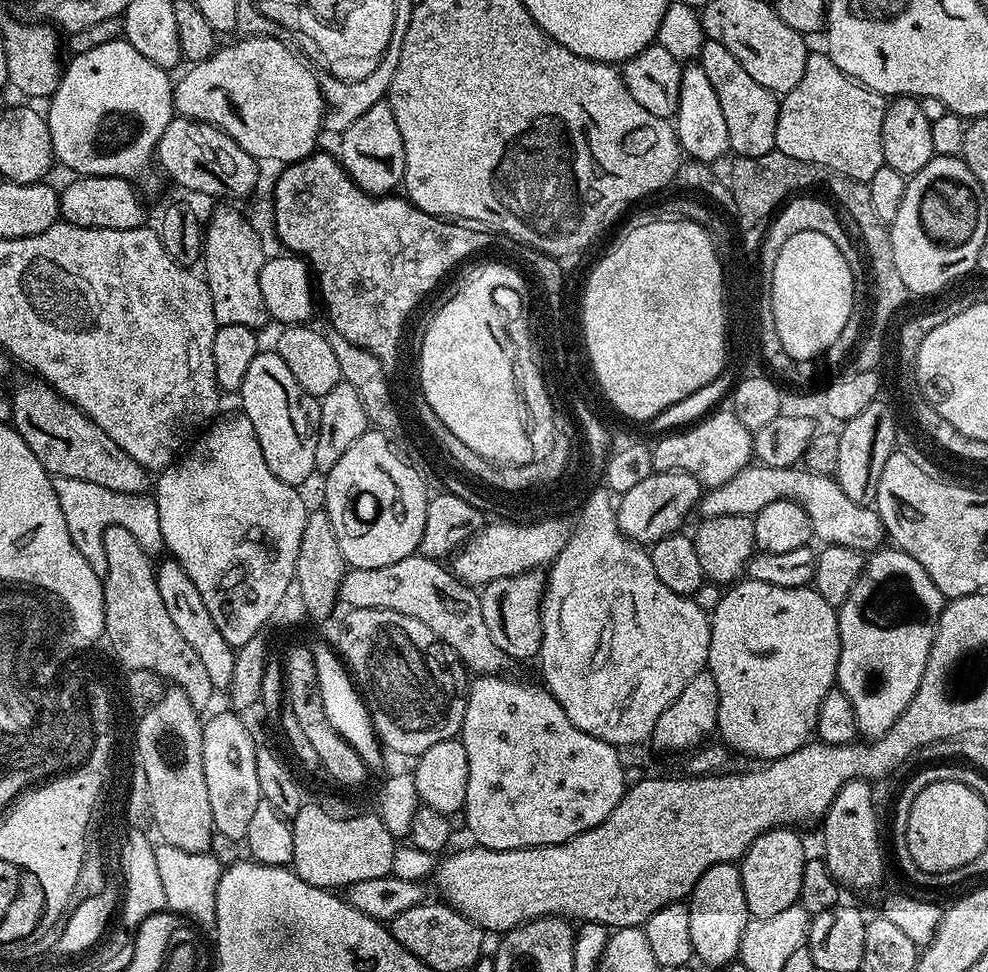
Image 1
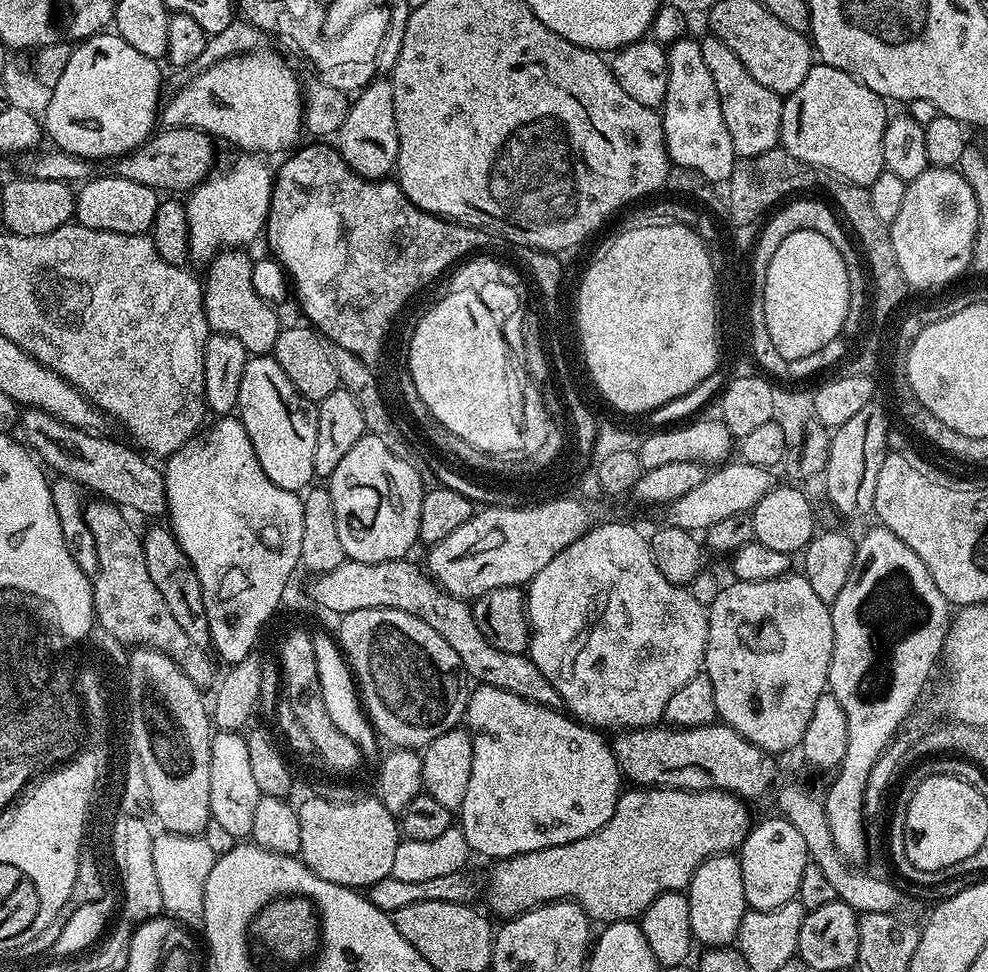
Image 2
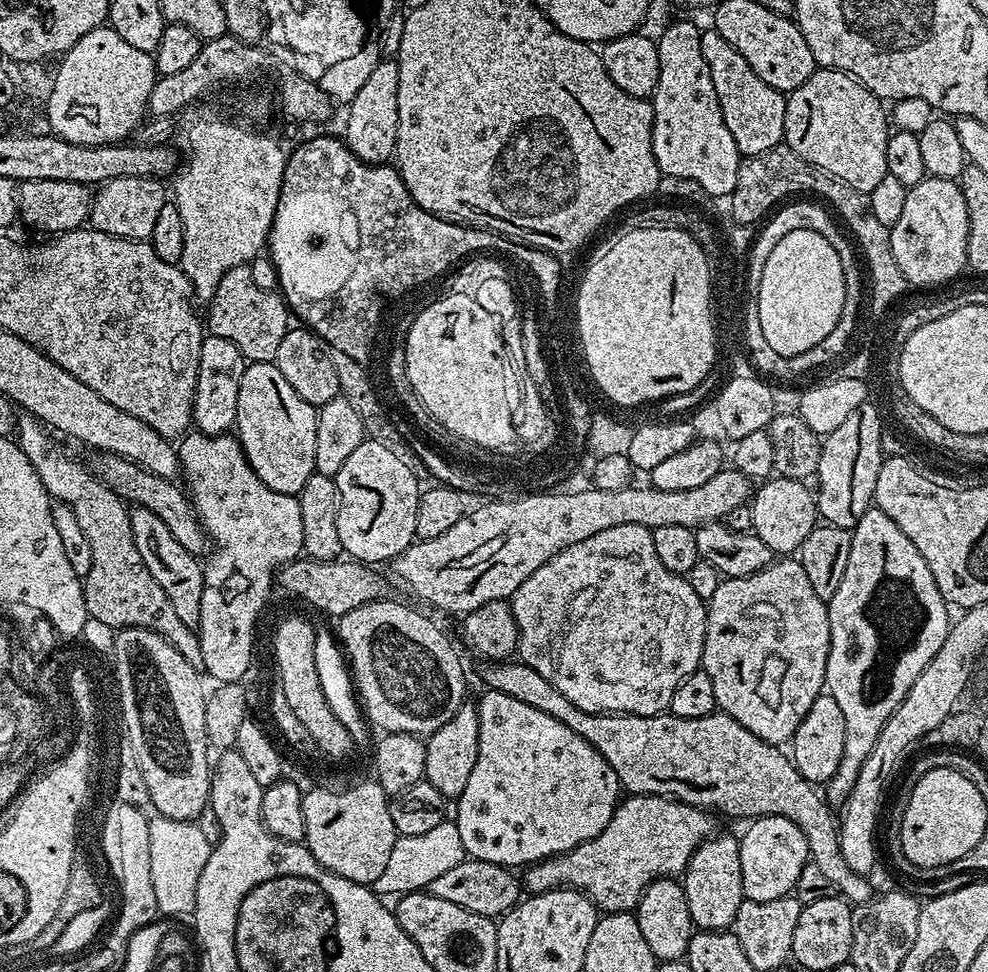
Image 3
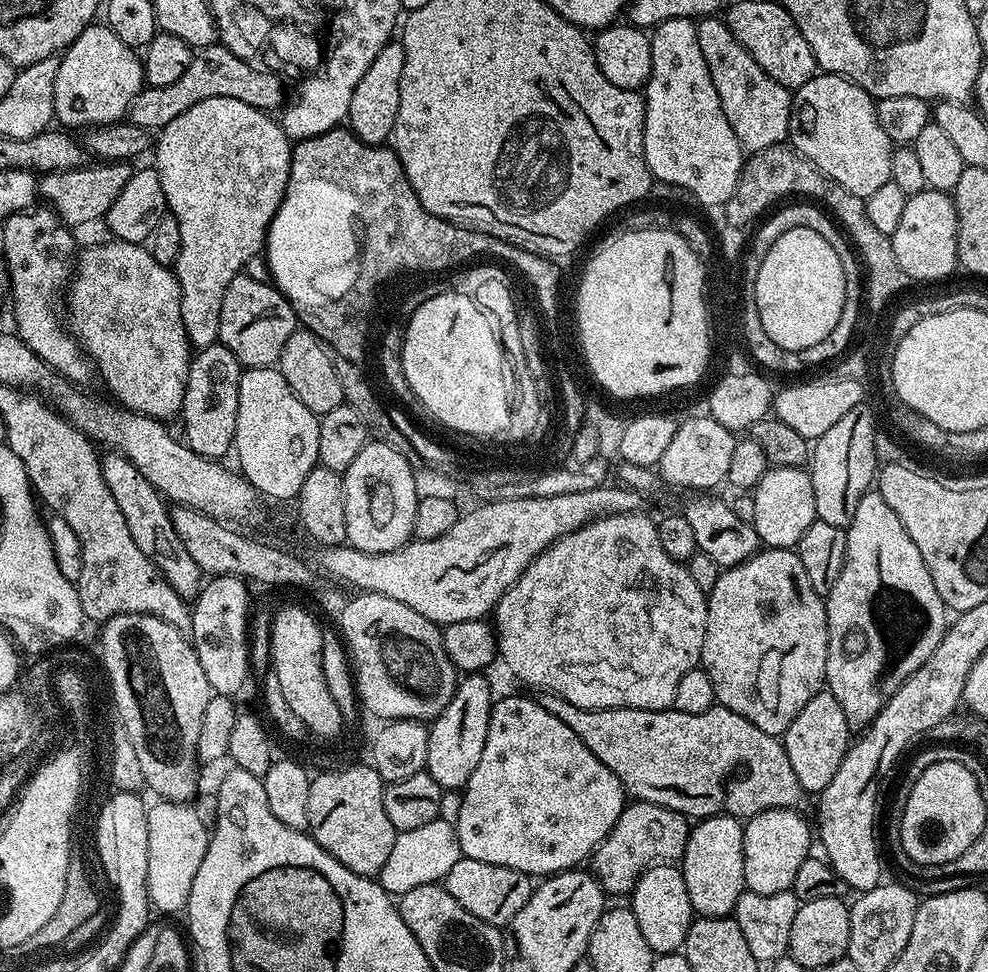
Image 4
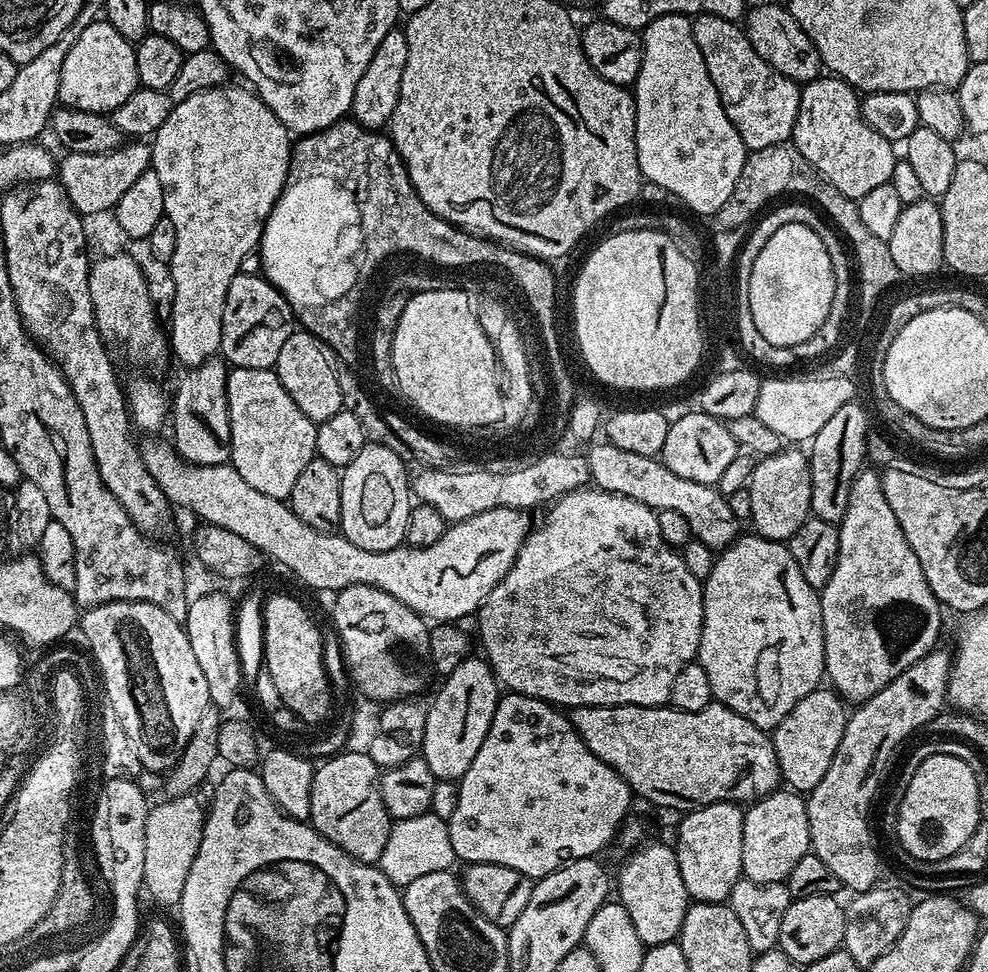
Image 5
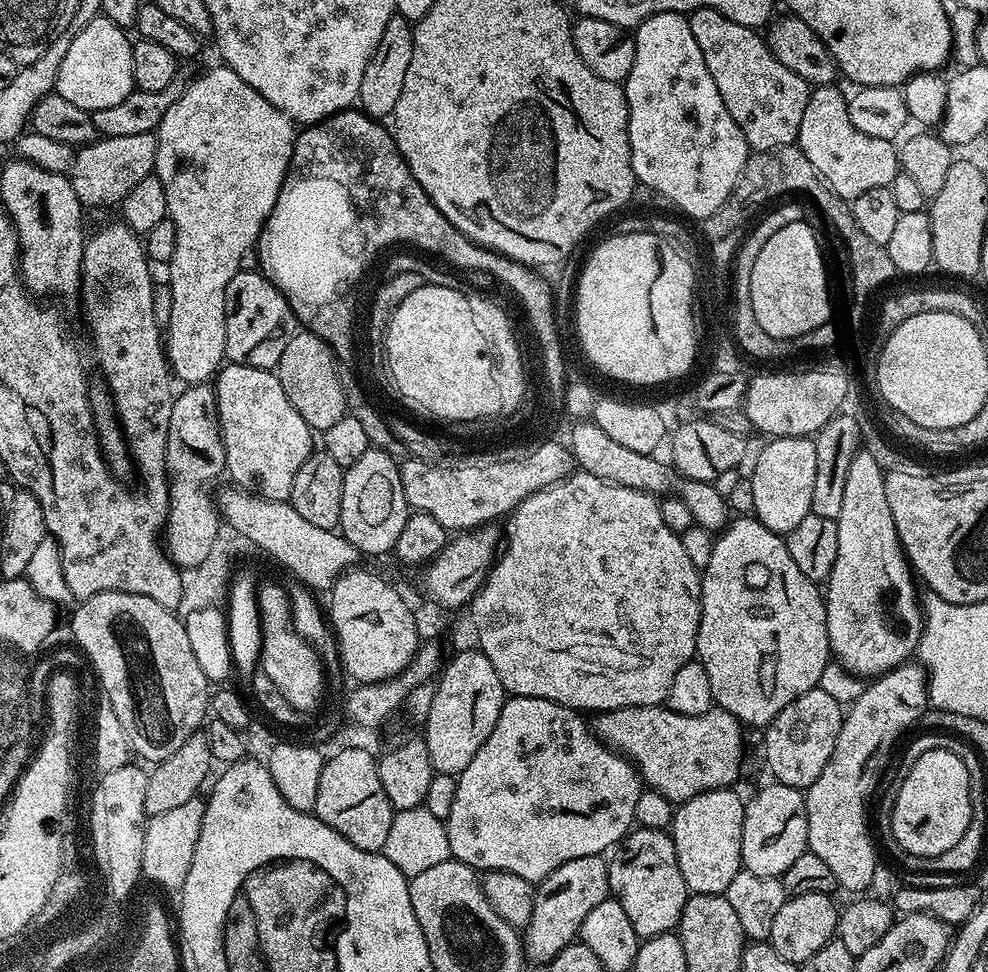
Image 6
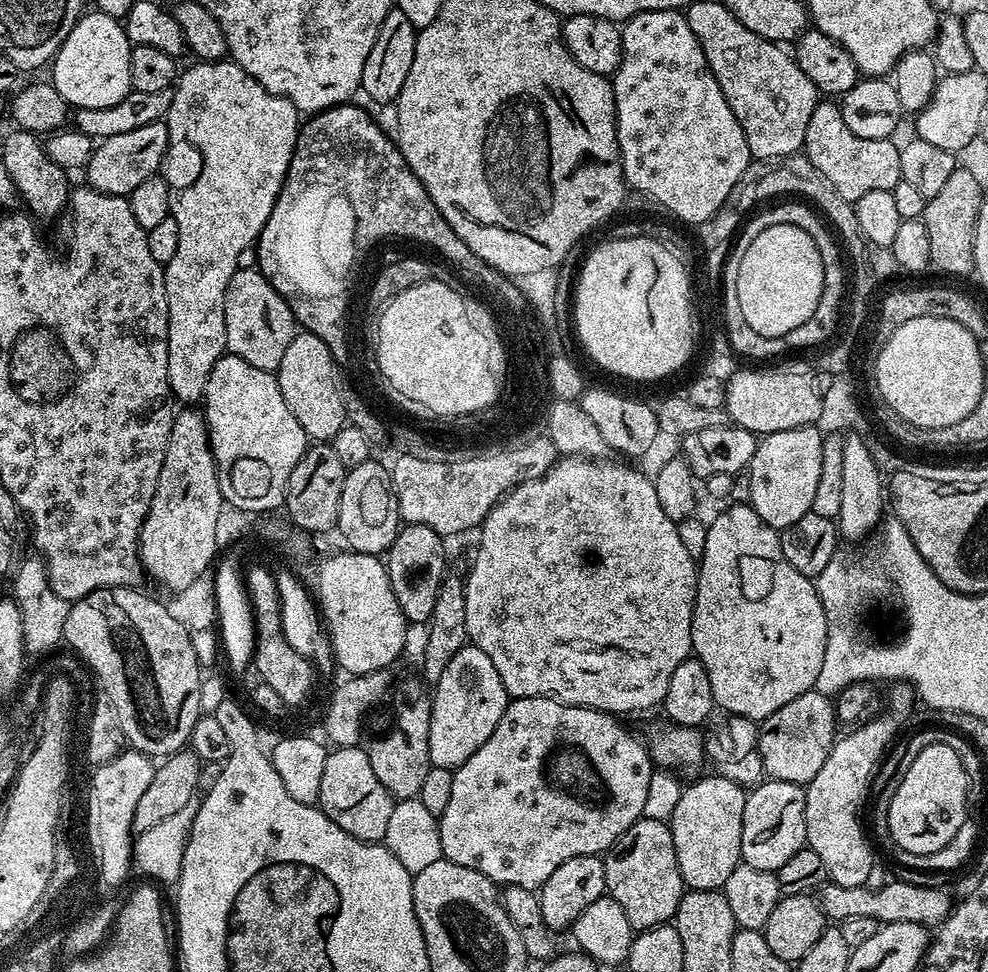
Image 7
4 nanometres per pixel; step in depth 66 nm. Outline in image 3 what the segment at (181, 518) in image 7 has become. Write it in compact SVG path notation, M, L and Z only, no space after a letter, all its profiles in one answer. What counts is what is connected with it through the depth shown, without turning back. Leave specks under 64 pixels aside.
M205 335L202 350L198 358L198 382L192 407L192 424L208 436L227 433L235 425L238 410L238 386L242 382L242 374L246 367L244 355L234 346L234 342L226 342L226 338Z

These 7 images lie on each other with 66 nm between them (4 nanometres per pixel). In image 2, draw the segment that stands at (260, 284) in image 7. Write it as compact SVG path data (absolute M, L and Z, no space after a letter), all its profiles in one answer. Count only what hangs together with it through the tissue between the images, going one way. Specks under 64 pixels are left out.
M225 250L212 259L207 267L208 281L203 281L204 313L206 322L212 332L221 332L227 336L238 338L242 346L250 354L271 353L274 342L278 338L282 321L275 307L265 304L254 290L253 257L247 256L244 250Z

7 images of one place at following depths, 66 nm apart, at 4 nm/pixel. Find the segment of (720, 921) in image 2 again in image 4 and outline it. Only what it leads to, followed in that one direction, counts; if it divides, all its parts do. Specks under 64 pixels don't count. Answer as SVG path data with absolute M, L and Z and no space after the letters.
M706 816L691 825L684 855L678 861L686 882L686 894L690 894L693 913L701 916L732 916L738 898L744 891L744 824L734 816Z

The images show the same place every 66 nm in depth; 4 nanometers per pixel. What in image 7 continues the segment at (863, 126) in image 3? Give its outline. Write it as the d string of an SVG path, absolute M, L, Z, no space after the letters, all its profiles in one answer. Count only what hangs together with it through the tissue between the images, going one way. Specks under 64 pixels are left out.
M827 102L817 104L814 114L810 114L810 126L806 126L803 155L807 156L808 161L826 178L826 182L830 182L830 186L834 186L836 193L846 201L855 202L858 198L862 198L862 194L870 190L892 190L901 179L899 147L891 139L871 140L858 137L843 121L841 105L836 102L828 103L832 104Z

